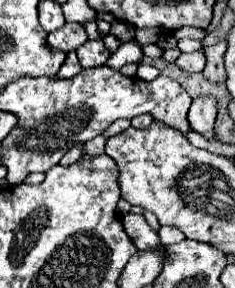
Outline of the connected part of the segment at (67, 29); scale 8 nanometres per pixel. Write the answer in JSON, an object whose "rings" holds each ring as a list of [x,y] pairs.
{"rings":[[[65,23],[61,29],[49,33],[47,41],[51,47],[69,53],[87,41],[87,33],[79,23]]]}

